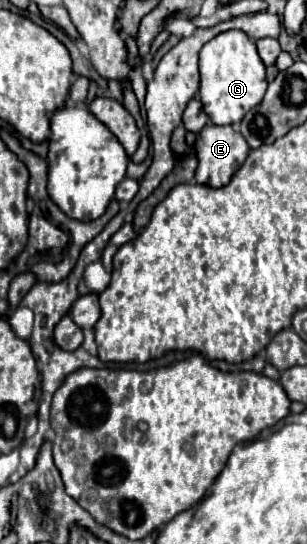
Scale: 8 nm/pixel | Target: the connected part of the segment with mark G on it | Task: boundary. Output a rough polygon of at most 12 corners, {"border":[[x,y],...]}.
{"border":[[238,29],[200,51],[200,101],[234,125],[262,101],[266,67]]}

